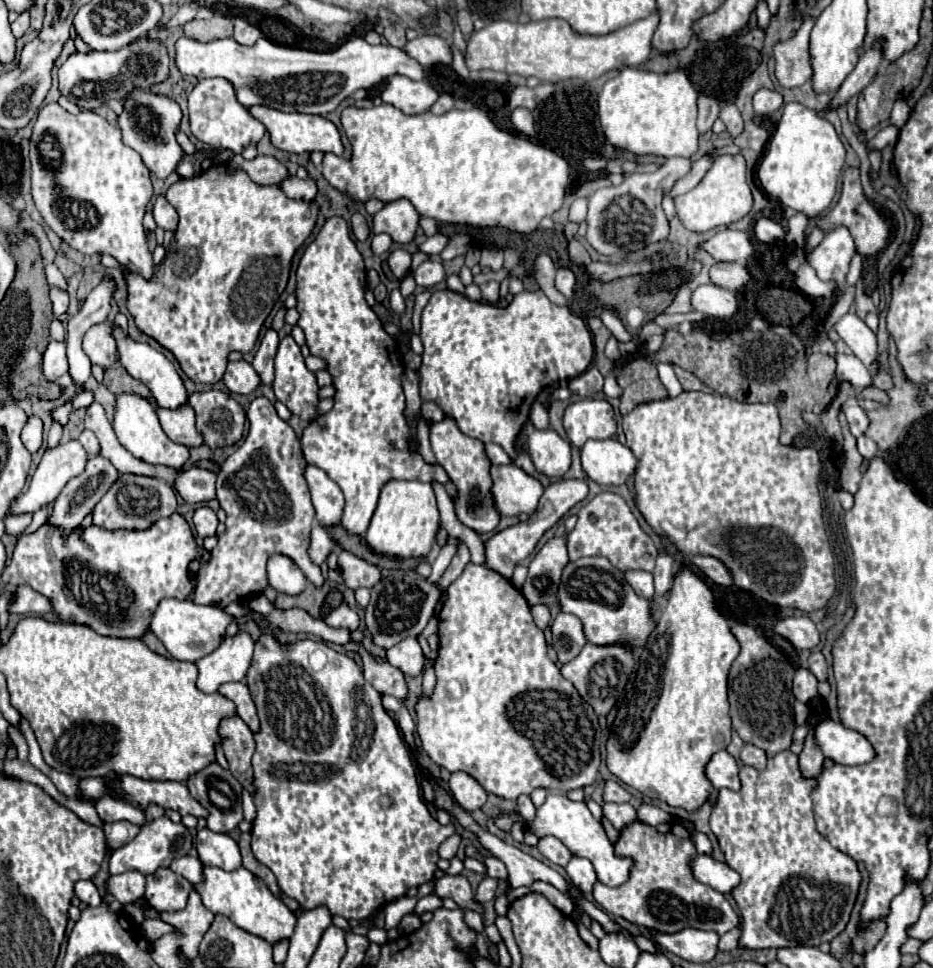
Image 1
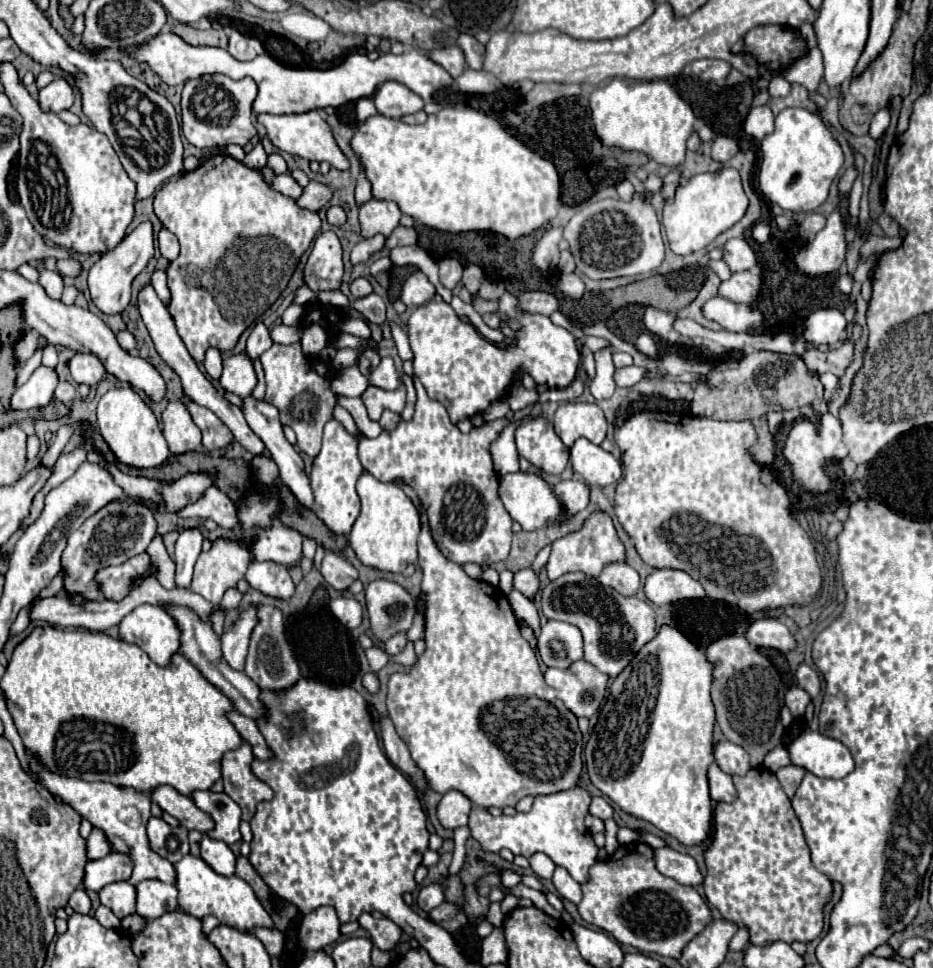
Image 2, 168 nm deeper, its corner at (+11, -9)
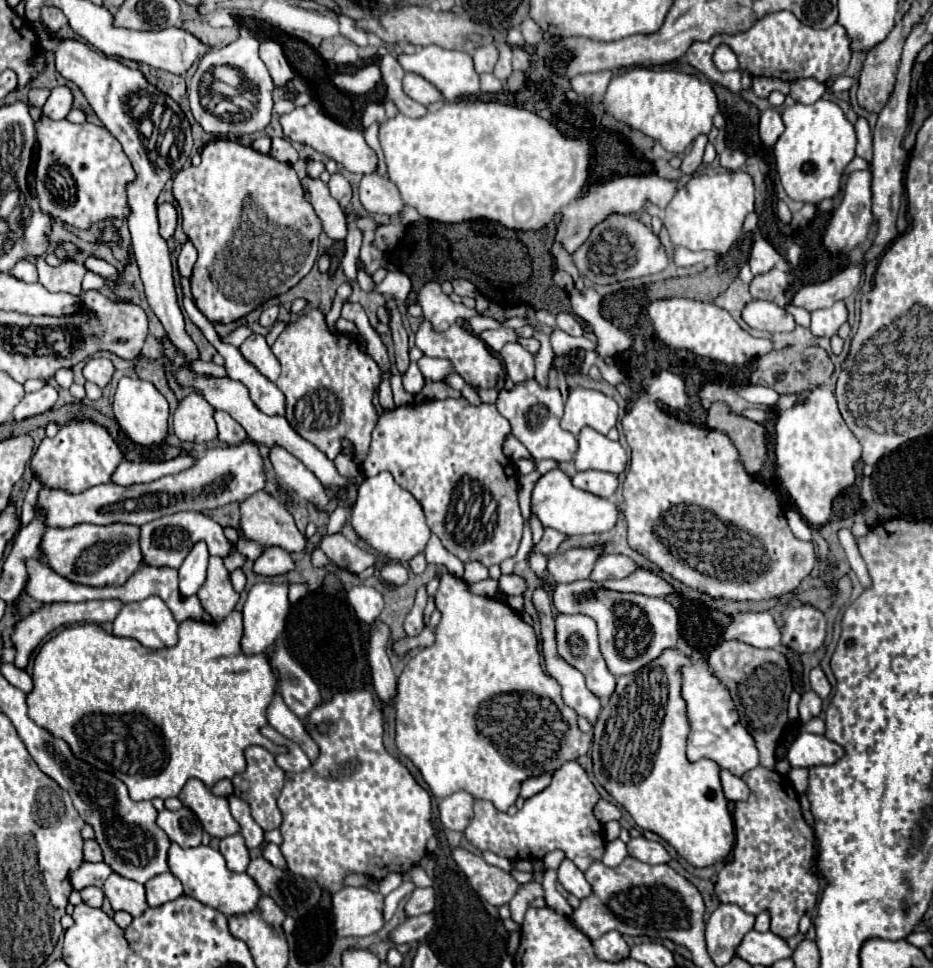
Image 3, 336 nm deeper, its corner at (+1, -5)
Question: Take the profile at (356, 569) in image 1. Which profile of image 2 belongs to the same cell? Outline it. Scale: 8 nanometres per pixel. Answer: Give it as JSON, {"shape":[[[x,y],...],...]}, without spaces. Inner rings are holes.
{"shape":[[[326,550],[320,572],[324,580],[336,590],[346,590],[358,578],[356,568],[342,554],[336,554],[332,550]]]}

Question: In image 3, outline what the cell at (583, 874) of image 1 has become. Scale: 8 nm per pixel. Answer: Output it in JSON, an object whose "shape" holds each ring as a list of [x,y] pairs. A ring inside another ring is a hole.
{"shape":[[[564,860],[564,862],[560,864],[560,868],[558,868],[558,882],[560,882],[570,894],[574,894],[576,898],[586,898],[586,896],[590,896],[590,892],[592,892],[592,888],[590,888],[590,884],[586,882],[584,874],[574,866],[572,860]]]}

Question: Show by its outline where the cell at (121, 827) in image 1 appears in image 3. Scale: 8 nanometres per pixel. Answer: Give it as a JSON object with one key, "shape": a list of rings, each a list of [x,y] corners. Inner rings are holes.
{"shape":[[[96,840],[84,842],[84,860],[86,862],[102,862],[102,848]]]}

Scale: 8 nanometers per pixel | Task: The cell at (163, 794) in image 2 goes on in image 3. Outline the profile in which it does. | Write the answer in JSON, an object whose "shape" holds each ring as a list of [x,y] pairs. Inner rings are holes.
{"shape":[[[190,778],[182,788],[182,804],[190,808],[202,822],[202,828],[216,838],[238,834],[240,826],[232,818],[226,798],[214,796],[202,780]]]}

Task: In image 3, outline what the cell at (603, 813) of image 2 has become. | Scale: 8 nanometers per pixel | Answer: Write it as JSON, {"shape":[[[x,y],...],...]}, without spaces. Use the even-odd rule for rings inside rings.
{"shape":[[[598,800],[596,808],[594,808],[594,816],[598,818],[598,822],[606,824],[606,822],[610,822],[610,820],[620,820],[622,812],[620,812],[620,808],[618,808],[616,804],[606,802],[606,800]]]}

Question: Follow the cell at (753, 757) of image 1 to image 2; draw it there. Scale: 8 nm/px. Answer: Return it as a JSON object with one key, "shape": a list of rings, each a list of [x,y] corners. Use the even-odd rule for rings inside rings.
{"shape":[[[722,740],[722,742],[714,742],[712,746],[712,754],[716,764],[726,772],[726,774],[738,774],[744,776],[750,770],[750,756],[748,752],[730,742],[730,740]]]}

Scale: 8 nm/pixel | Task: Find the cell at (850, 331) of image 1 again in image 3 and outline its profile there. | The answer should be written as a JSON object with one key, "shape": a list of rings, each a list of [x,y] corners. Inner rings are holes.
{"shape":[[[836,302],[830,308],[814,310],[812,312],[812,322],[810,322],[810,332],[816,336],[826,336],[832,338],[840,330],[840,326],[848,320],[848,310],[844,302]]]}

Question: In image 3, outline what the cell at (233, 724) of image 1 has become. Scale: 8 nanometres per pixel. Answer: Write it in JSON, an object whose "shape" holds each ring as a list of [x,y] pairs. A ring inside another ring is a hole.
{"shape":[[[250,746],[250,748],[246,748],[244,756],[246,756],[246,770],[242,774],[236,774],[232,778],[234,796],[238,796],[238,798],[242,798],[242,800],[246,800],[250,804],[252,818],[260,824],[260,828],[264,828],[264,830],[278,828],[280,822],[282,822],[282,814],[280,814],[280,810],[276,806],[276,798],[280,796],[282,786],[284,786],[284,770],[280,770],[276,766],[274,754],[270,754],[262,746]]]}

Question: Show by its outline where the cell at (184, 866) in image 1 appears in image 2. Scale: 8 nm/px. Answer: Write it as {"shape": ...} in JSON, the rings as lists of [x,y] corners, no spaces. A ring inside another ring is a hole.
{"shape":[[[26,752],[26,756],[28,756],[28,764],[30,764],[32,774],[54,798],[72,806],[94,828],[100,828],[104,832],[104,836],[108,838],[112,852],[120,852],[120,854],[130,856],[132,866],[134,866],[132,876],[130,876],[132,886],[136,886],[144,878],[156,878],[156,880],[162,880],[162,882],[168,882],[168,884],[176,882],[176,872],[174,872],[172,864],[166,858],[162,858],[160,854],[156,854],[148,844],[148,836],[146,836],[146,822],[150,818],[150,798],[148,798],[148,794],[132,792],[128,788],[116,788],[114,784],[108,784],[108,782],[84,782],[84,780],[78,780],[78,778],[60,776],[60,774],[50,772],[38,760],[38,756],[34,752]]]}

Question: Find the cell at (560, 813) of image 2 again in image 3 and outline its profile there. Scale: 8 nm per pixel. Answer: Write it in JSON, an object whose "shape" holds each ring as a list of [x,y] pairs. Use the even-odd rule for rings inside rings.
{"shape":[[[566,762],[560,770],[554,772],[552,784],[544,792],[528,798],[524,802],[524,808],[514,816],[498,812],[488,800],[476,800],[474,818],[464,830],[464,836],[480,852],[488,850],[510,860],[542,860],[548,852],[562,850],[566,858],[570,858],[584,872],[594,860],[602,860],[604,856],[602,824],[592,812],[598,800],[600,794],[582,766],[578,762]]]}

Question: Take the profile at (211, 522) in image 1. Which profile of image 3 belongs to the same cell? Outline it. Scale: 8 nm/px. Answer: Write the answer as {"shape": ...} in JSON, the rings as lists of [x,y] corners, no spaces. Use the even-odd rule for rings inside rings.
{"shape":[[[206,542],[194,544],[190,554],[180,566],[180,594],[182,596],[192,596],[198,594],[206,580],[206,566],[208,566],[208,548]]]}

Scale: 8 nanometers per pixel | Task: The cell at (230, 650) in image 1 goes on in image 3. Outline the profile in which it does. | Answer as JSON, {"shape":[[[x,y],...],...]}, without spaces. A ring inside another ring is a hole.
{"shape":[[[268,582],[254,584],[254,588],[248,592],[248,598],[246,598],[244,608],[242,608],[242,618],[244,618],[244,634],[240,640],[242,654],[246,654],[246,656],[262,654],[282,634],[286,614],[290,608],[286,594],[288,594],[286,584],[268,584]]]}

